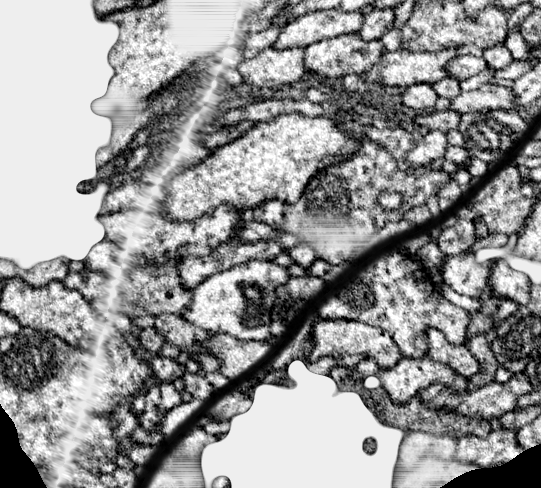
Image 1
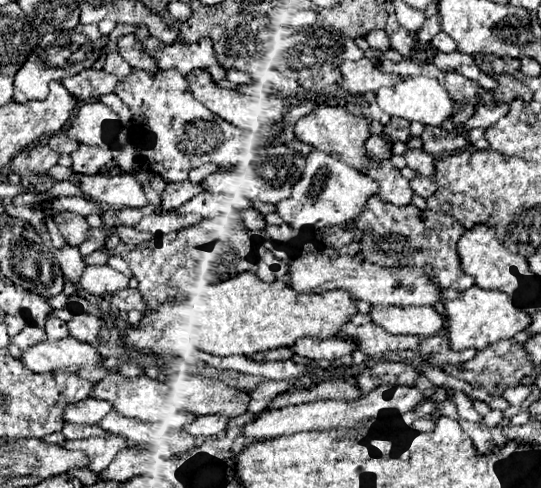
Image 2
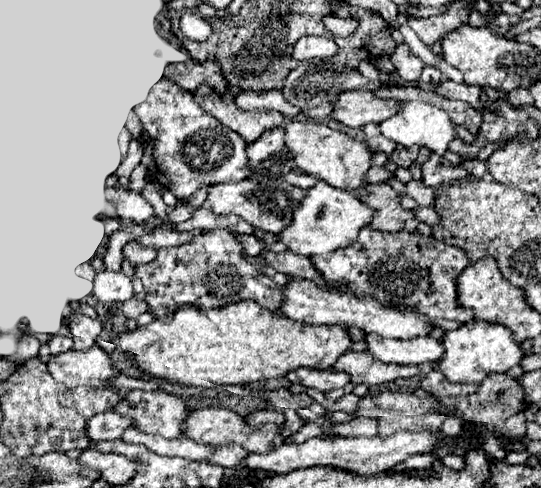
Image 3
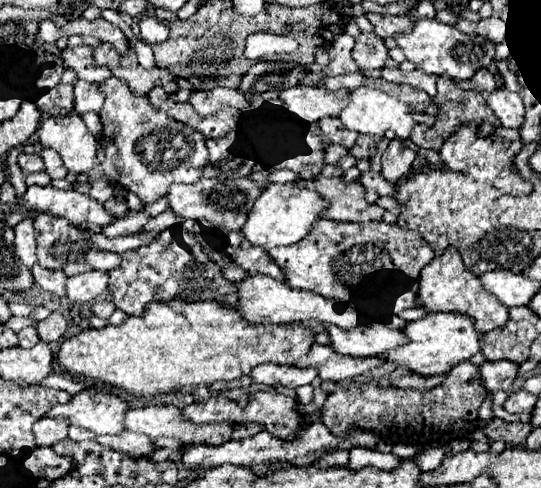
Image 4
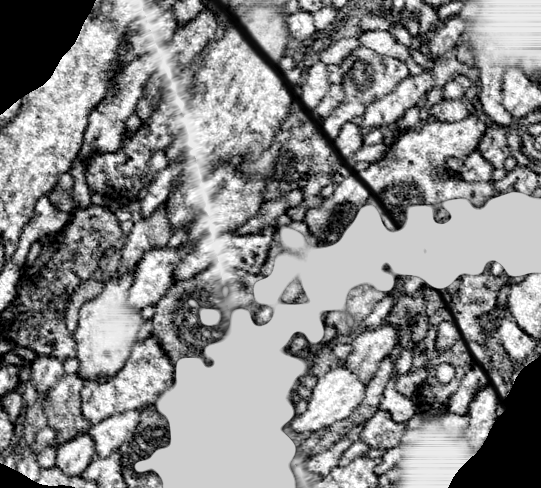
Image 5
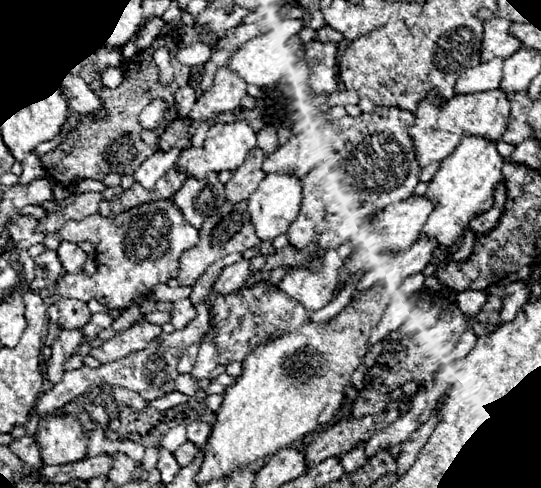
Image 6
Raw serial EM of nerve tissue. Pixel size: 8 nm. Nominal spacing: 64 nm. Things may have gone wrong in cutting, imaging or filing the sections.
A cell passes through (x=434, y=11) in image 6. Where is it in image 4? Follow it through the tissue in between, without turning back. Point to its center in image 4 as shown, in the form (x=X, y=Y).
(x=450, y=209)

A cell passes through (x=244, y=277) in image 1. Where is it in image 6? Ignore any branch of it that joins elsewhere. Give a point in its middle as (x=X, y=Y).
(x=275, y=205)

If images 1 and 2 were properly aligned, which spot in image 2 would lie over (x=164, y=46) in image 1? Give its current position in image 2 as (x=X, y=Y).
(x=296, y=466)

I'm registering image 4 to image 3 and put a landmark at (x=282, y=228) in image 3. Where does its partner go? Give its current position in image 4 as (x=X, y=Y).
(x=249, y=223)

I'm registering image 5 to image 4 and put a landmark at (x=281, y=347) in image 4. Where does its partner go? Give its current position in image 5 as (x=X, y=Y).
(x=182, y=212)

